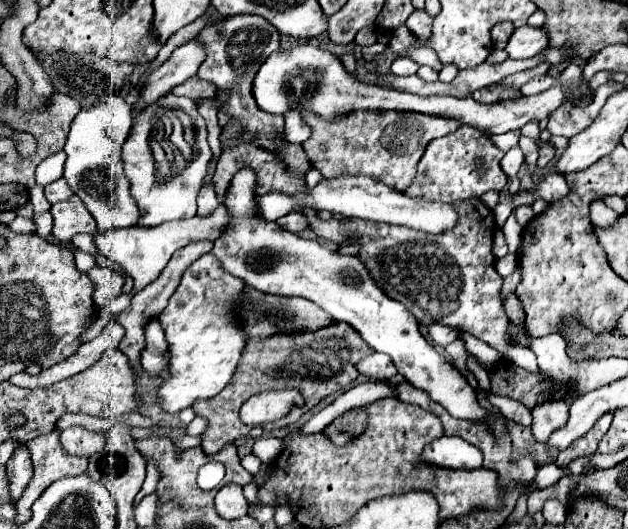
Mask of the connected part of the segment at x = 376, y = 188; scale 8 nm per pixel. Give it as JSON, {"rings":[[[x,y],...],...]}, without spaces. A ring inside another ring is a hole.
{"rings":[[[337,177],[337,179],[323,179],[317,187],[307,189],[307,195],[289,197],[283,193],[269,193],[259,197],[263,219],[277,221],[281,215],[287,215],[289,211],[299,211],[299,207],[313,207],[315,211],[327,209],[331,213],[341,213],[343,217],[359,217],[369,221],[383,221],[391,225],[405,225],[411,229],[421,229],[427,233],[441,233],[453,227],[457,213],[447,203],[429,203],[429,201],[415,201],[405,195],[401,195],[397,189],[387,187],[385,183],[373,179],[373,177]]]}

